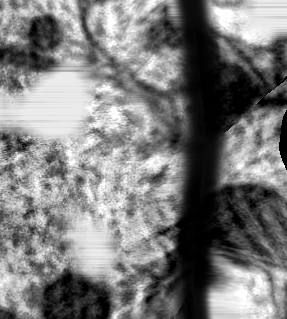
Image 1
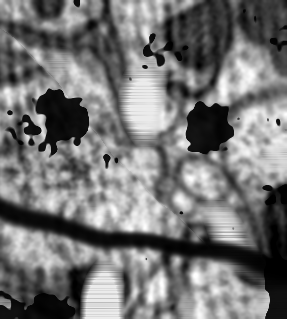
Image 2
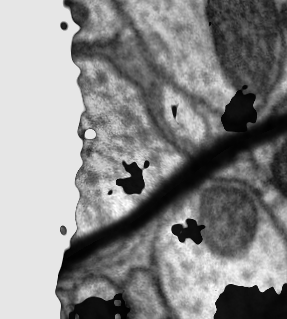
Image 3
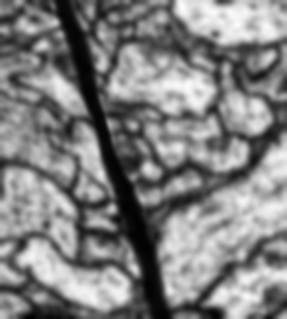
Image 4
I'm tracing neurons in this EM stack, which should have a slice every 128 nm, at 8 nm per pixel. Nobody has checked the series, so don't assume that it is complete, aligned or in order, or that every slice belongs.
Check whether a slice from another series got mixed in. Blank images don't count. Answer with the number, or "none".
4

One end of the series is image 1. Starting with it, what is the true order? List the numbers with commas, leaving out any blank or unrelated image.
1, 2, 3

